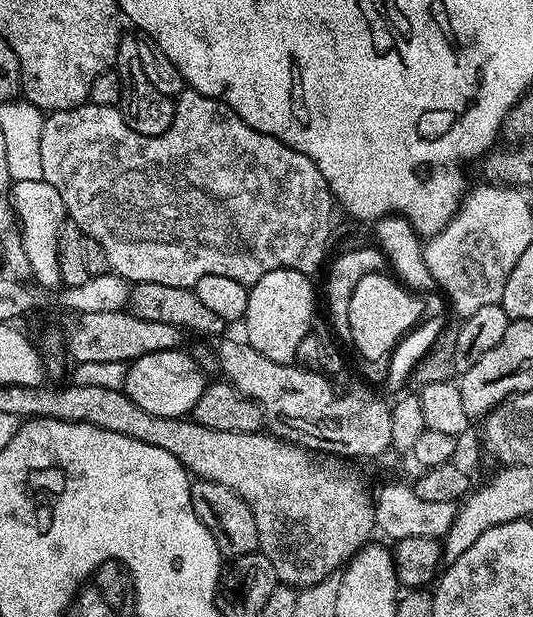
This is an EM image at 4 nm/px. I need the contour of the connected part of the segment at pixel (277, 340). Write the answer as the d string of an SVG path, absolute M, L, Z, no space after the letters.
M274 269L261 275L261 279L257 279L257 283L248 288L247 310L241 325L242 328L247 328L247 334L245 334L247 344L261 351L265 359L273 359L273 363L282 365L292 364L295 361L297 346L301 343L301 339L305 339L305 335L312 332L313 322L311 323L311 320L315 317L315 289L311 286L311 280L308 274L296 269Z

